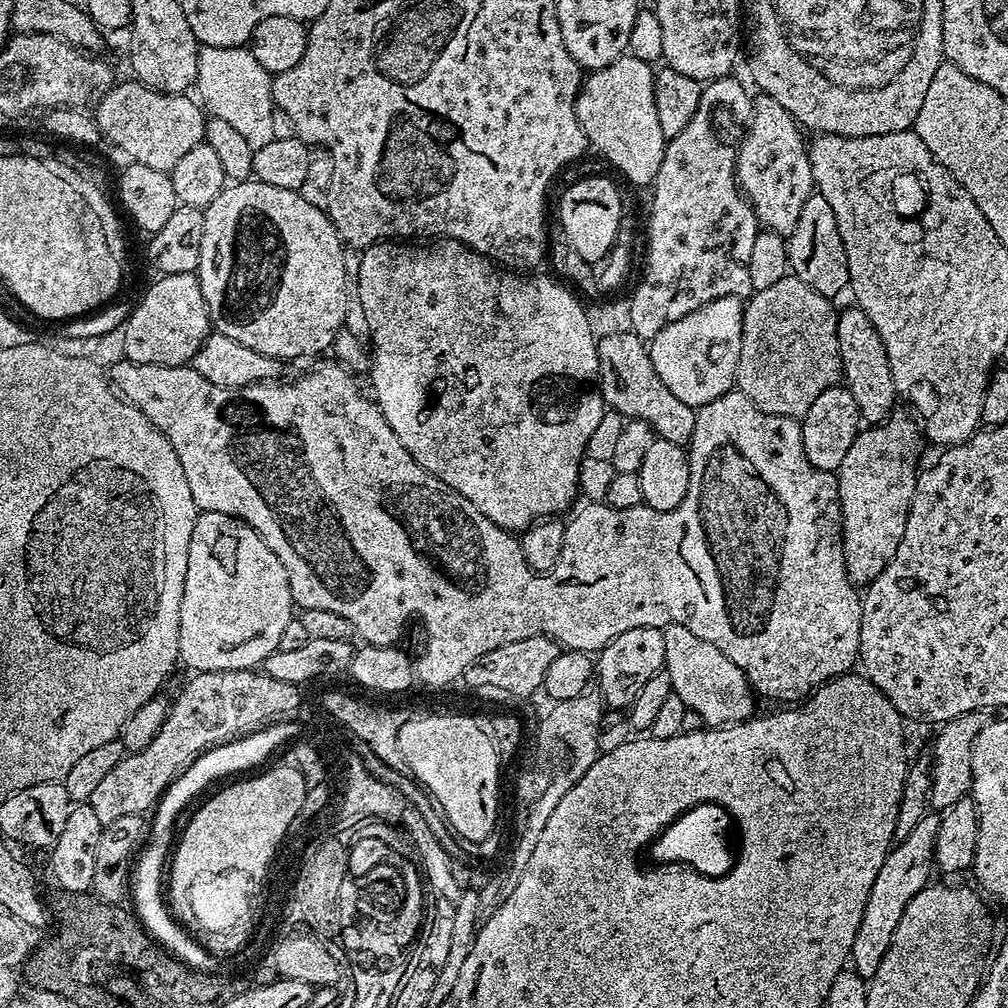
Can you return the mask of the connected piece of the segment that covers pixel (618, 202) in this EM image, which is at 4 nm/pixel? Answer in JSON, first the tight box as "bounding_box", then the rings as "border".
{"bounding_box":[558,176,624,266],"border":[[[588,176],[585,180],[576,180],[560,196],[558,226],[564,231],[570,246],[578,250],[588,266],[600,260],[615,245],[619,220],[624,212],[621,197],[622,192],[616,189],[615,182],[604,176]]]}

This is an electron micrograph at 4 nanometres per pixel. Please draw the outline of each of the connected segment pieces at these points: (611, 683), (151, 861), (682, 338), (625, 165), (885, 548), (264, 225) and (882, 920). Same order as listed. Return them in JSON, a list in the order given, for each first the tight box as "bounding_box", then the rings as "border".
[{"bounding_box":[594,628,666,709],"border":[[[635,628],[626,630],[626,634],[618,634],[607,646],[601,648],[594,664],[594,676],[600,680],[599,695],[609,709],[632,707],[634,698],[638,698],[638,690],[654,678],[664,668],[666,658],[666,642],[663,631],[659,628]]]},{"bounding_box":[130,722,293,946],"border":[[[277,722],[268,724],[254,734],[242,736],[228,744],[220,744],[217,748],[210,749],[209,752],[203,752],[185,772],[176,777],[175,782],[161,796],[160,803],[151,813],[148,841],[144,843],[144,848],[136,857],[136,862],[132,866],[132,879],[130,881],[130,900],[136,903],[134,911],[148,935],[157,945],[162,946],[162,938],[158,938],[162,936],[162,932],[164,932],[164,936],[172,936],[172,928],[176,924],[169,905],[166,903],[166,865],[169,863],[170,853],[174,848],[174,833],[177,831],[176,819],[179,818],[180,811],[203,788],[210,787],[215,780],[220,780],[223,776],[233,775],[232,777],[235,777],[237,774],[248,774],[259,769],[267,761],[269,754],[272,753],[272,748],[275,748],[285,735],[290,738],[293,737],[287,723]]]},{"bounding_box":[647,296,745,408],"border":[[[738,296],[718,298],[708,302],[698,310],[686,314],[686,318],[678,318],[678,322],[670,322],[647,345],[648,357],[662,382],[666,382],[666,390],[674,394],[681,402],[691,408],[701,408],[706,402],[714,402],[714,398],[722,398],[722,394],[733,391],[738,370],[738,358],[742,354],[742,330],[744,329],[745,301]]]},{"bounding_box":[577,54,666,185],"border":[[[630,54],[619,56],[610,66],[597,68],[592,76],[583,83],[582,91],[577,97],[579,122],[588,135],[589,145],[597,148],[626,179],[632,184],[651,185],[662,166],[666,138],[662,134],[662,126],[658,126],[658,110],[654,104],[653,65],[642,62],[642,58],[634,58]]]},{"bounding_box":[835,415,922,586],"border":[[[893,415],[883,424],[865,427],[835,473],[840,491],[840,515],[844,522],[846,574],[853,585],[867,586],[894,558],[916,489],[916,459],[920,456],[922,432],[915,419]]]},{"bounding_box":[198,180,347,362],"border":[[[241,180],[229,183],[210,202],[210,206],[204,209],[206,218],[206,234],[202,234],[202,258],[198,275],[202,294],[206,298],[208,313],[212,316],[212,327],[217,332],[226,334],[226,338],[234,338],[234,342],[242,342],[242,346],[250,346],[250,350],[258,350],[258,354],[266,354],[270,358],[287,362],[296,360],[299,356],[312,356],[315,352],[328,352],[338,334],[340,328],[344,327],[344,319],[347,314],[347,274],[343,266],[343,252],[345,245],[342,243],[336,227],[327,211],[310,206],[299,192],[294,190],[282,190],[282,186],[266,186],[261,180]]]},{"bounding_box":[850,814,939,982],"border":[[[925,814],[905,840],[889,848],[882,870],[878,870],[878,878],[874,878],[874,886],[870,886],[870,898],[866,898],[866,910],[862,910],[862,923],[858,926],[858,934],[854,934],[850,957],[851,971],[857,972],[865,982],[872,979],[878,966],[882,966],[882,958],[886,958],[886,950],[890,950],[892,935],[898,930],[898,922],[902,922],[906,906],[910,906],[910,898],[930,883],[928,875],[934,872],[939,826],[939,815]]]}]

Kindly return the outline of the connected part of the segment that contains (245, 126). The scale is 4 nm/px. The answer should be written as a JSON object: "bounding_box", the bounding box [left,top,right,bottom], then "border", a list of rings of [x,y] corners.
{"bounding_box":[194,47,278,150],"border":[[[201,47],[194,88],[195,91],[200,91],[199,103],[215,119],[230,122],[230,126],[234,126],[234,130],[238,130],[238,134],[242,134],[242,138],[246,138],[246,142],[250,142],[255,150],[266,146],[266,142],[277,139],[278,136],[277,113],[272,103],[272,78],[273,73],[266,71],[247,47]]]}

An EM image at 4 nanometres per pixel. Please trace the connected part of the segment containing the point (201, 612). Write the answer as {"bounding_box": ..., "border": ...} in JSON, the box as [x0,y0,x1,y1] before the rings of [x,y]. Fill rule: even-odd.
{"bounding_box":[178,512,294,673],"border":[[[200,512],[194,522],[194,534],[190,534],[190,554],[188,555],[188,561],[186,562],[186,582],[184,583],[184,589],[182,590],[182,610],[180,611],[180,625],[178,626],[178,650],[180,651],[179,663],[185,664],[186,667],[192,668],[193,673],[197,672],[229,672],[230,670],[246,670],[247,668],[256,670],[263,665],[264,660],[269,655],[277,651],[280,646],[280,639],[282,638],[282,630],[286,630],[286,622],[290,622],[294,618],[294,605],[292,603],[292,591],[290,590],[290,582],[288,581],[288,572],[282,566],[282,562],[278,558],[278,554],[274,554],[274,550],[270,550],[270,546],[266,546],[264,539],[255,532],[254,529],[245,522],[240,520],[236,516],[230,514],[218,514],[217,512]]]}

